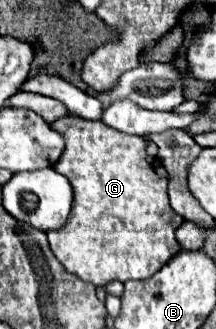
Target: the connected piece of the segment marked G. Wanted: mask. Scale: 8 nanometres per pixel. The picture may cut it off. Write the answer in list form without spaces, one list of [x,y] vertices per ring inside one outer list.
[[[74,114],[52,122],[52,128],[66,140],[66,148],[54,170],[66,176],[74,190],[72,212],[66,224],[60,230],[48,232],[48,242],[54,256],[68,272],[86,282],[92,282],[94,286],[102,286],[112,280],[144,280],[158,272],[172,256],[182,250],[174,238],[174,232],[184,222],[184,218],[170,208],[166,192],[168,172],[156,156],[146,154],[146,140]]]

